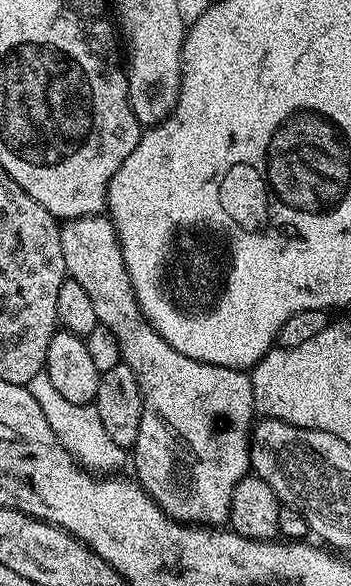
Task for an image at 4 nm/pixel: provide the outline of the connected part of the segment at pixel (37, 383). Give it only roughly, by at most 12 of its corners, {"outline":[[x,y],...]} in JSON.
{"outline":[[45,373],[29,386],[80,467],[115,473],[128,448],[90,403],[73,405]]}

